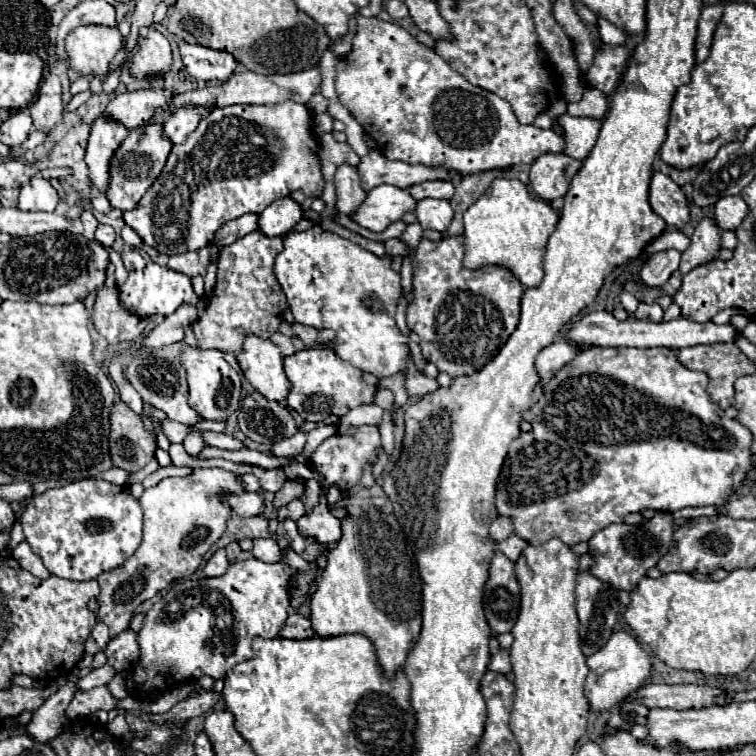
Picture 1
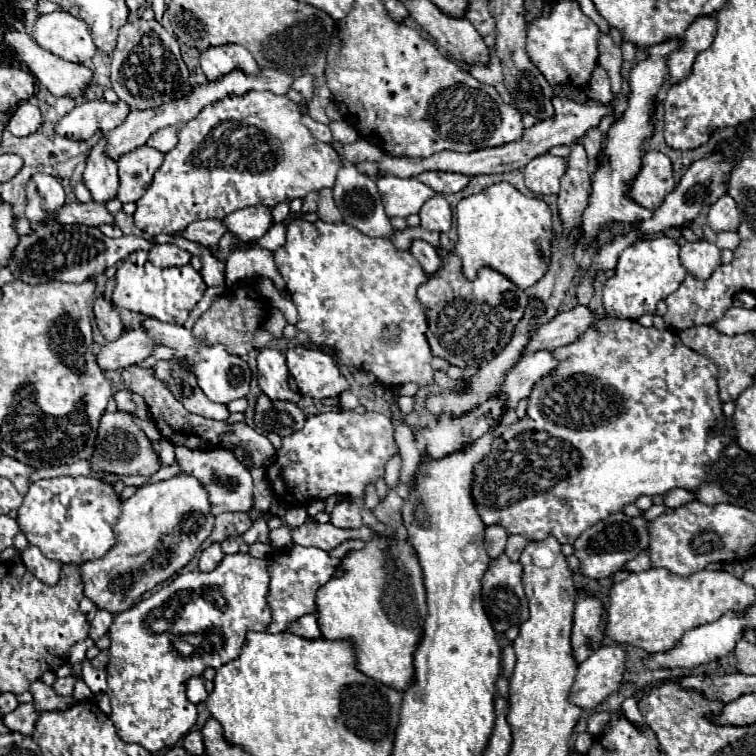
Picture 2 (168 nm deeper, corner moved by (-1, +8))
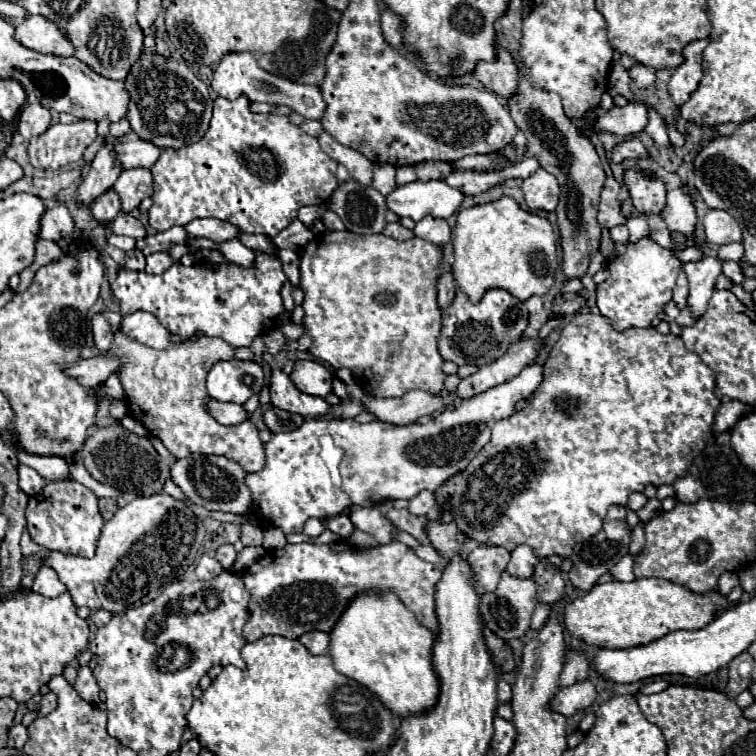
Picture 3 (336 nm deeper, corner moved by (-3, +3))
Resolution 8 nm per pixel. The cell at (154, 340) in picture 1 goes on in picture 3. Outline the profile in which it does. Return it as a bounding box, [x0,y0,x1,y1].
[64,355,120,387]

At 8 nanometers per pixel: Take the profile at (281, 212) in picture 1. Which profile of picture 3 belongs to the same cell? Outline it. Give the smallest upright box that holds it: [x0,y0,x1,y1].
[184,219,240,243]

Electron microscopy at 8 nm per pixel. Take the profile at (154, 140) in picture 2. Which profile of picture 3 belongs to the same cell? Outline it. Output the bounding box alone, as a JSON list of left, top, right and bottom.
[116,135,162,169]

